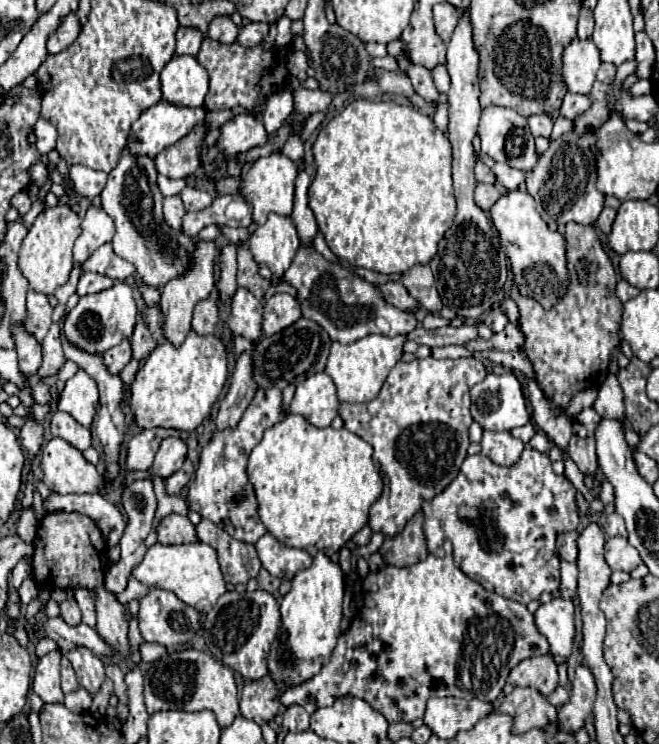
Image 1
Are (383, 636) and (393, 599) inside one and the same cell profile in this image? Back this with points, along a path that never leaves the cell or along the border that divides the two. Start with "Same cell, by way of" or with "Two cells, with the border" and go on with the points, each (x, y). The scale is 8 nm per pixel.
Same cell, by way of (384, 635)

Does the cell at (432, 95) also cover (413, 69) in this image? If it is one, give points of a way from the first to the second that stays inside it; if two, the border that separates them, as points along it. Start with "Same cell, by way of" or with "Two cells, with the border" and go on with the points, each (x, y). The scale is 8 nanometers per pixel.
Same cell, by way of (427, 81)

